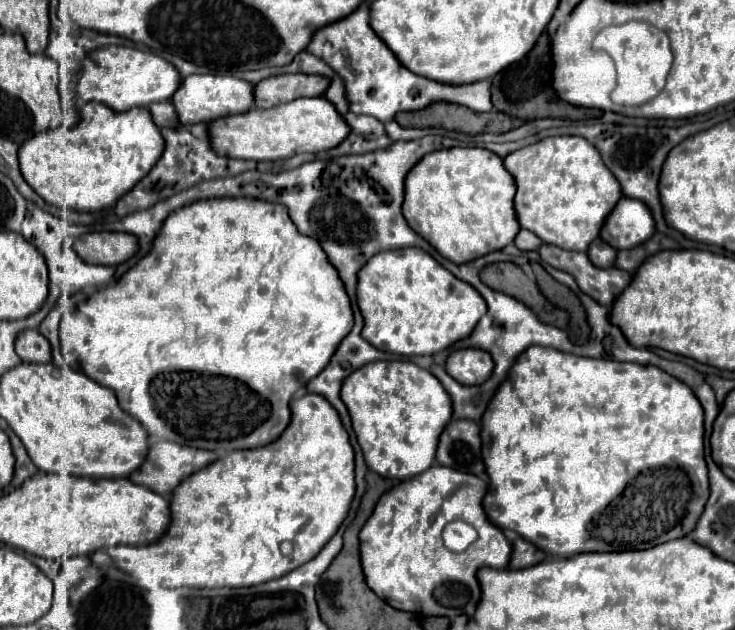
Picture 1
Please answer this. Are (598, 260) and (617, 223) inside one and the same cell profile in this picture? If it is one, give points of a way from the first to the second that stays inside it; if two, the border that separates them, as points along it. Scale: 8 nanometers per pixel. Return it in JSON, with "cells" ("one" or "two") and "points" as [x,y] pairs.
{"cells":"two","points":[[600,237],[602,238],[602,240],[606,241],[606,244],[609,244],[612,248],[616,248],[616,250],[619,251]]}

